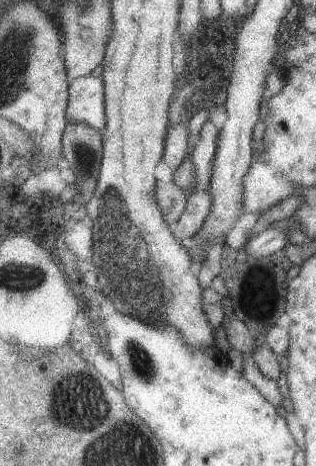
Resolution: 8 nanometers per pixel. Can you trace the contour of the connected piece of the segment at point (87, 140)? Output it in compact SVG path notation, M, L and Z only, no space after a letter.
M80 121L67 123L64 133L64 154L76 172L76 185L80 190L93 192L101 177L105 158L103 134L96 127Z

